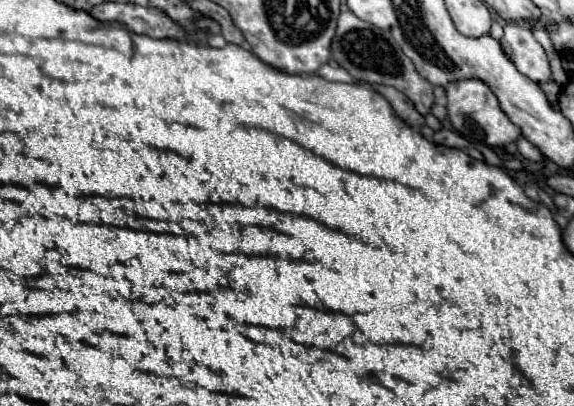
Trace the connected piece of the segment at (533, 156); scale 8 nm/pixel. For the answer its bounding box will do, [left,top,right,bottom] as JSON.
[516,137,543,162]

